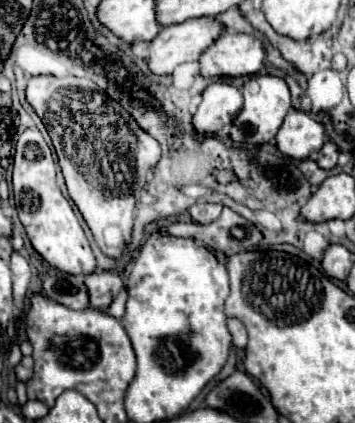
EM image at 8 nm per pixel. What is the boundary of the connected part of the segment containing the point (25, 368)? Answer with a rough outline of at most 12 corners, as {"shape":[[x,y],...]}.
{"shape":[[30,356],[22,358],[16,366],[16,378],[28,382],[32,378]]}

